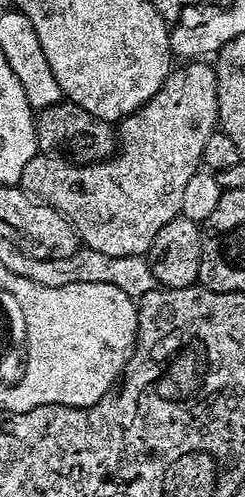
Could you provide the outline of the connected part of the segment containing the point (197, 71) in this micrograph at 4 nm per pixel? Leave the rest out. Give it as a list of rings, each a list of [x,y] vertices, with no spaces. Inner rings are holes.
[[[188,61],[180,66],[170,72],[162,85],[162,89],[158,89],[158,93],[154,93],[154,97],[150,97],[150,101],[146,101],[146,105],[142,105],[134,114],[127,115],[126,118],[120,120],[118,124],[118,150],[112,158],[104,160],[103,163],[82,163],[73,161],[68,157],[61,157],[56,153],[37,153],[34,157],[30,157],[30,161],[26,161],[26,169],[22,169],[19,186],[27,191],[33,199],[45,203],[48,207],[53,207],[58,213],[62,213],[68,218],[72,223],[72,228],[76,230],[81,244],[87,250],[106,253],[110,257],[147,256],[150,245],[154,245],[154,237],[158,237],[158,233],[162,230],[162,225],[166,225],[166,221],[170,221],[180,214],[182,193],[190,182],[190,177],[194,177],[194,173],[201,170],[206,141],[217,131],[220,118],[215,66],[208,61]]]

